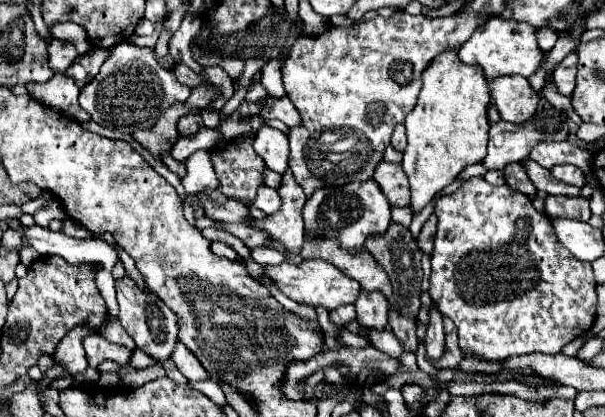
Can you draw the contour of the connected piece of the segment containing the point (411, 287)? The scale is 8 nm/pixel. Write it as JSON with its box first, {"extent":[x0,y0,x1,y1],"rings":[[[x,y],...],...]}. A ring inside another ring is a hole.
{"extent":[364,223,422,353],"rings":[[[392,223],[386,233],[382,235],[370,235],[364,243],[364,247],[374,255],[374,259],[386,269],[396,297],[396,307],[390,307],[388,311],[388,323],[392,327],[392,333],[402,343],[406,353],[416,353],[418,349],[418,337],[416,337],[416,315],[420,309],[420,283],[422,283],[422,251],[418,249],[416,241],[412,239],[412,233],[408,227]]]}

